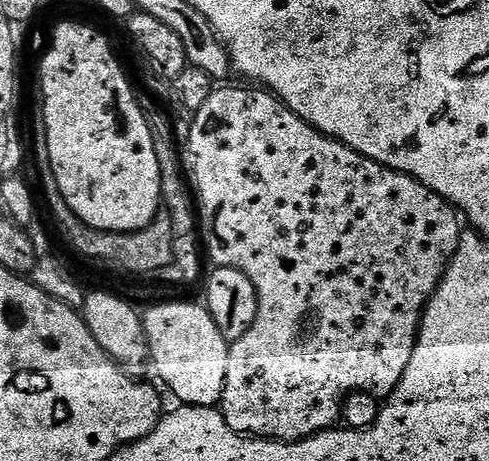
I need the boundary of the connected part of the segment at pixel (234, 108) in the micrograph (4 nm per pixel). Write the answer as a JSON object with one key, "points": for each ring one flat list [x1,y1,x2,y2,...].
{"points":[[221,86,210,92,202,108,192,113,193,125,189,128,185,148,183,146,183,172,189,180,193,179,193,188,197,191,195,204,199,209,199,232,203,237,204,251,209,251,214,265,243,270,257,291,255,322,229,346,227,382,221,395,219,411,225,415,227,426,236,432,267,440,305,440,316,432,334,427,341,420,341,405,350,392,360,390,388,394,396,388,403,378,407,362,411,360,413,347,417,344,421,314,461,240,463,220,458,209,448,200,431,191,427,185,420,184,414,176,397,172,394,168,359,154,342,140,325,136,278,100,272,92,257,86,225,87,229,86]]}

